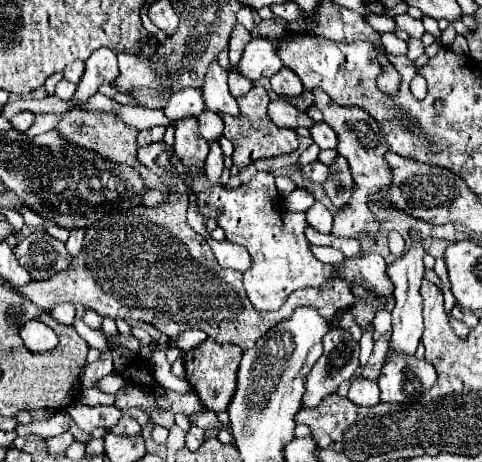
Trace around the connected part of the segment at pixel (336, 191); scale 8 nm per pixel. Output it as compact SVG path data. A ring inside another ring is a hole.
M338 157L336 163L330 165L330 169L332 169L330 181L324 183L324 191L330 197L330 201L336 207L340 207L340 205L344 205L350 199L354 181L350 177L350 167L348 167L348 161L344 157Z

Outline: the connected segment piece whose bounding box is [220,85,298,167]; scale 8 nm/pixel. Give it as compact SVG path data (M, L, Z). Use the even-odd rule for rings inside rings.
M252 87L246 95L236 97L238 107L240 107L240 115L232 117L226 113L220 113L222 121L224 121L224 137L232 141L234 145L234 153L232 153L232 163L236 167L246 167L256 159L262 157L274 157L274 155L286 155L292 153L294 149L298 149L298 137L292 129L286 127L278 127L272 123L272 119L268 117L268 105L270 105L270 95L264 87Z

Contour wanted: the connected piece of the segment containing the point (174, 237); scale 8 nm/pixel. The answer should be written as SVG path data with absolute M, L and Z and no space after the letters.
M172 193L170 203L162 203L158 207L136 207L128 211L118 211L110 217L100 219L96 225L92 225L84 235L84 245L78 257L72 259L66 271L56 273L54 277L46 281L32 281L26 289L20 289L22 295L30 297L30 301L46 311L50 311L54 305L60 303L74 303L84 305L104 317L112 319L126 319L126 321L144 321L154 325L162 335L168 337L168 341L176 341L176 337L190 329L200 329L208 337L212 337L218 343L234 343L240 345L242 351L250 349L266 331L270 331L274 325L284 321L294 313L298 307L312 307L320 311L320 315L330 323L336 313L348 311L354 305L354 295L348 289L348 283L340 277L330 277L326 283L322 283L316 289L302 289L296 291L286 305L278 311L256 311L242 287L242 275L232 269L224 269L214 253L208 241L198 235L186 221L186 209L188 209L188 195L186 193Z

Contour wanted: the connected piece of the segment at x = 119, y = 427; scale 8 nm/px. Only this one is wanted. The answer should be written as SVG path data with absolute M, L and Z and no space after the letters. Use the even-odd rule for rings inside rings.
M122 415L120 421L110 431L116 433L116 435L138 435L140 433L140 425L132 417Z

